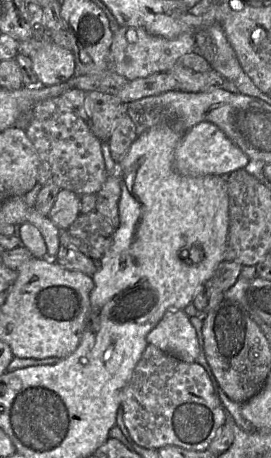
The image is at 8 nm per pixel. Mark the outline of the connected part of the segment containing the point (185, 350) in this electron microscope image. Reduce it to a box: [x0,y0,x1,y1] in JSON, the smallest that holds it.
[147,310,199,363]

